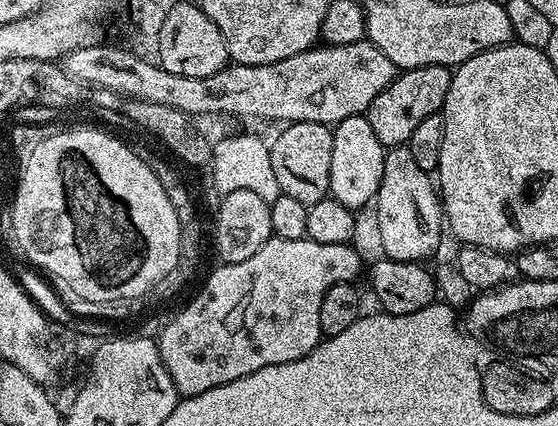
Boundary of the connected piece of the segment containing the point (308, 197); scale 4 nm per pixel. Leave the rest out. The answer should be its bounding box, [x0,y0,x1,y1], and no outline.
[268,122,334,205]

